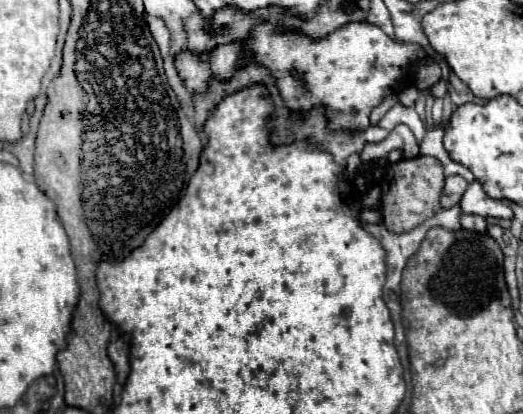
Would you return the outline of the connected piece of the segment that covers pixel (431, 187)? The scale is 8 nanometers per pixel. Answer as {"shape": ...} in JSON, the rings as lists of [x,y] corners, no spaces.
{"shape":[[[421,156],[389,164],[381,178],[381,214],[389,232],[413,230],[433,214],[437,214],[441,210],[443,182],[443,166],[437,158]]]}

